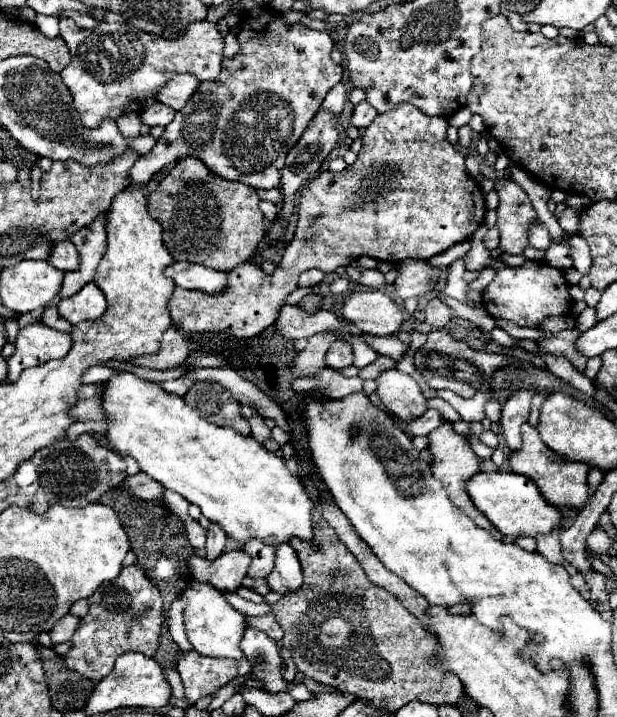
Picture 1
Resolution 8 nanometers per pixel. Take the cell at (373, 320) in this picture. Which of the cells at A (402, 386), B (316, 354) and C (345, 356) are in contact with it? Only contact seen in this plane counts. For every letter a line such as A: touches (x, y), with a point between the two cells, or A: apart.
A: apart
B: apart
C: apart

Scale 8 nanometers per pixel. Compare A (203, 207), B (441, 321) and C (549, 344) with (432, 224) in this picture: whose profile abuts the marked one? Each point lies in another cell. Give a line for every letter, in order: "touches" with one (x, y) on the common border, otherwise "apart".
A: touches (237, 265)
B: apart
C: apart

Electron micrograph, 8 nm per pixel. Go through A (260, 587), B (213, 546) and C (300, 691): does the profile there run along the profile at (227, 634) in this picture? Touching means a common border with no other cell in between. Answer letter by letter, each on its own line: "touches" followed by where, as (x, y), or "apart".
A: apart
B: apart
C: apart

